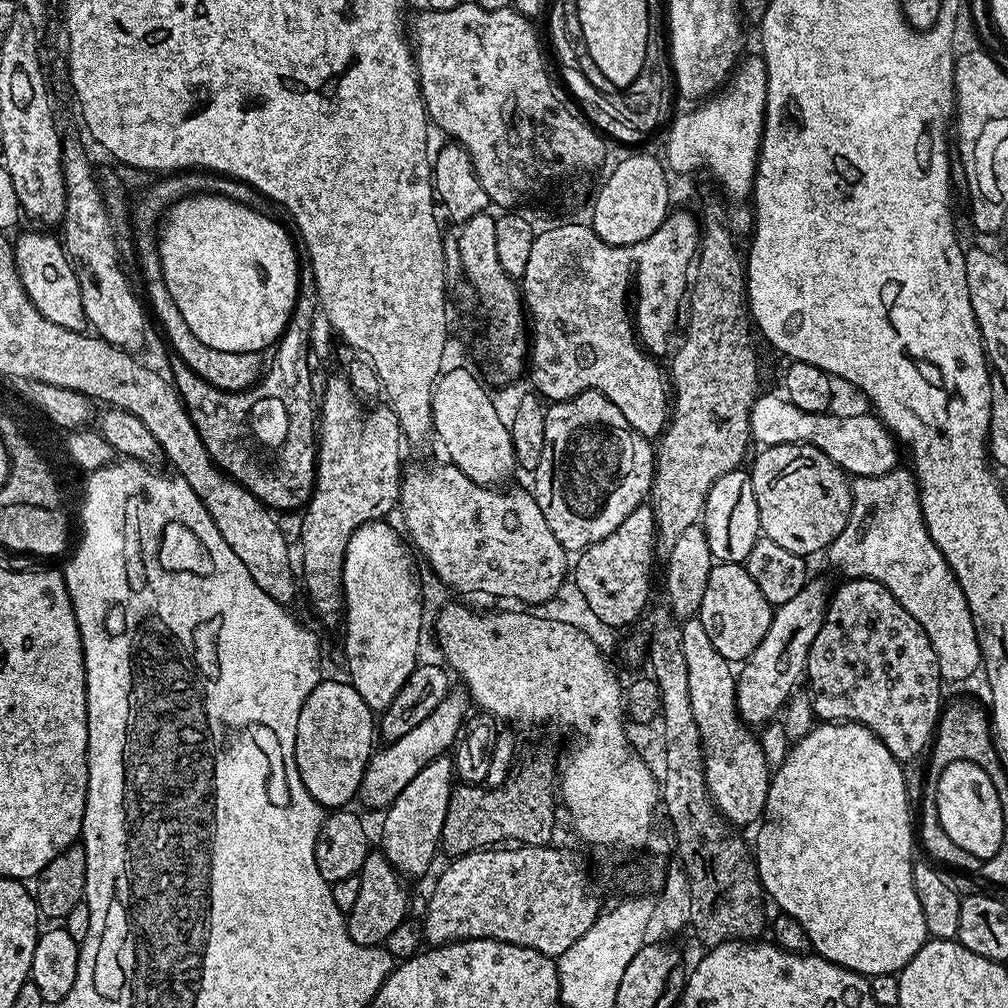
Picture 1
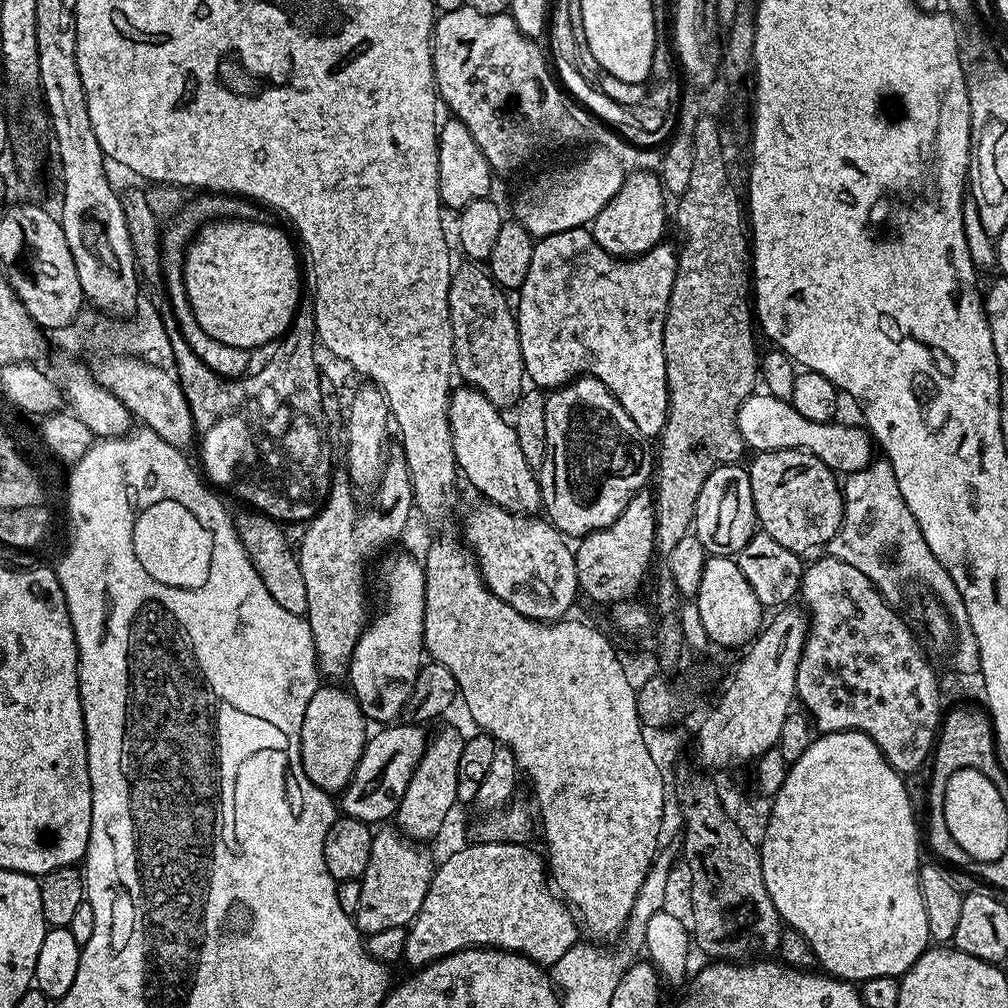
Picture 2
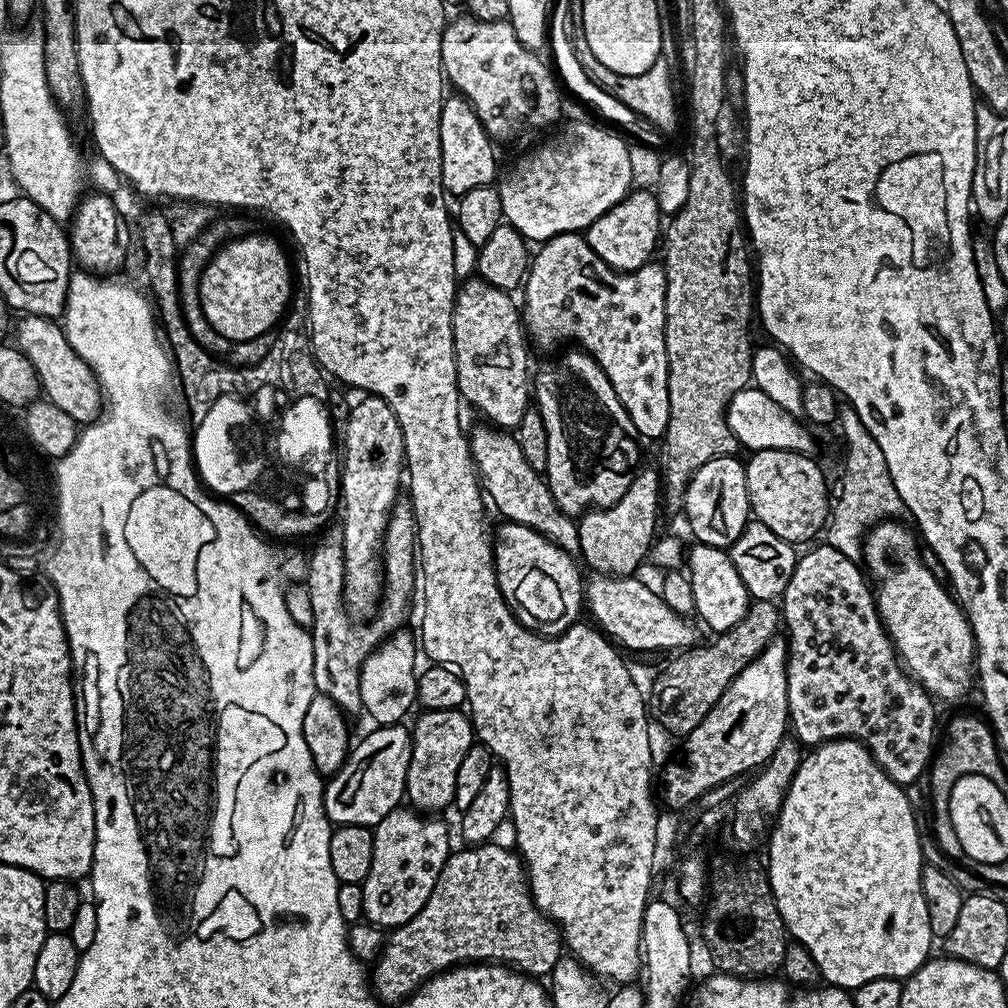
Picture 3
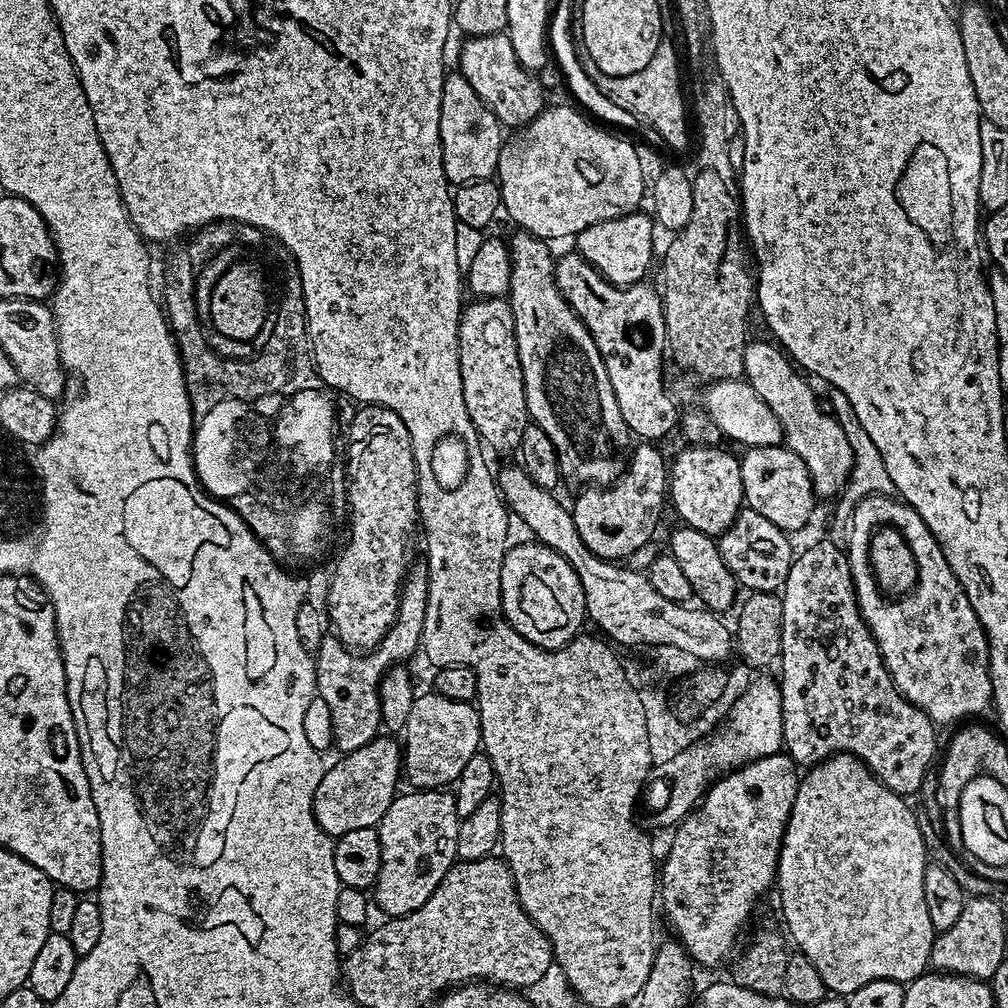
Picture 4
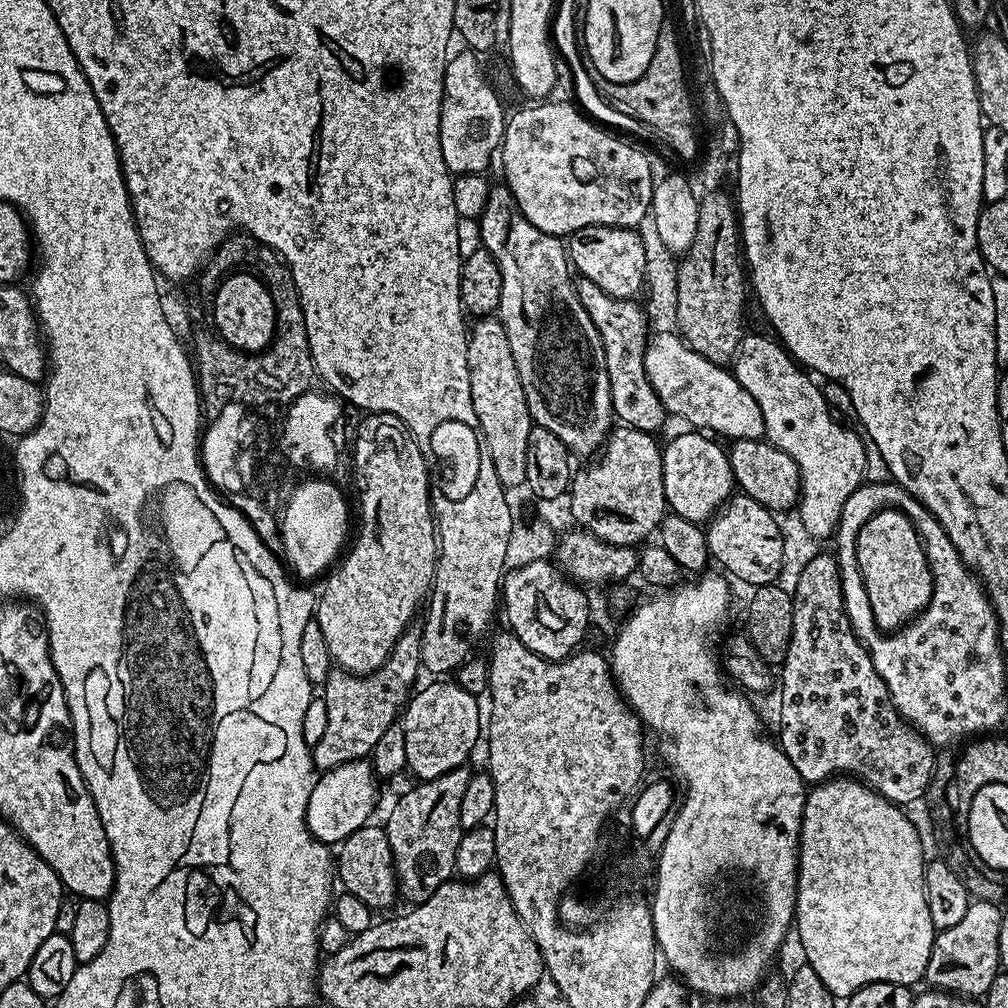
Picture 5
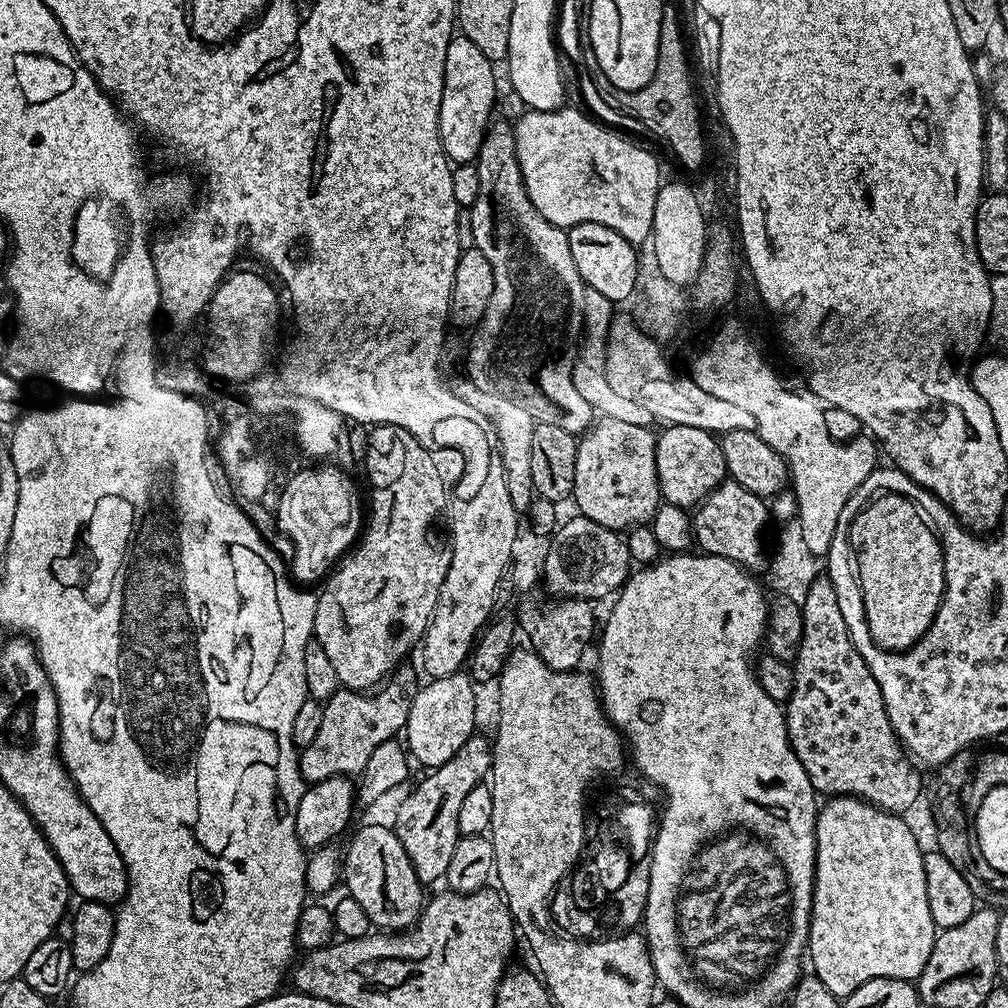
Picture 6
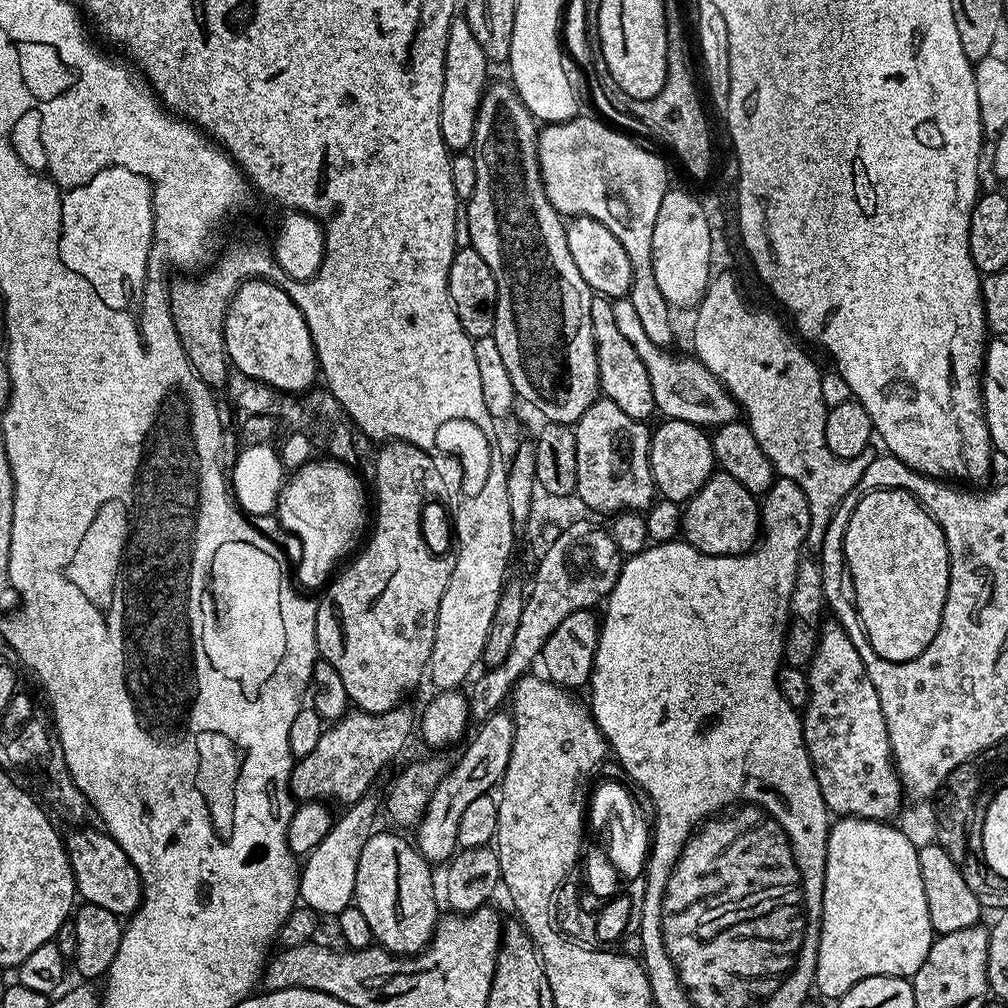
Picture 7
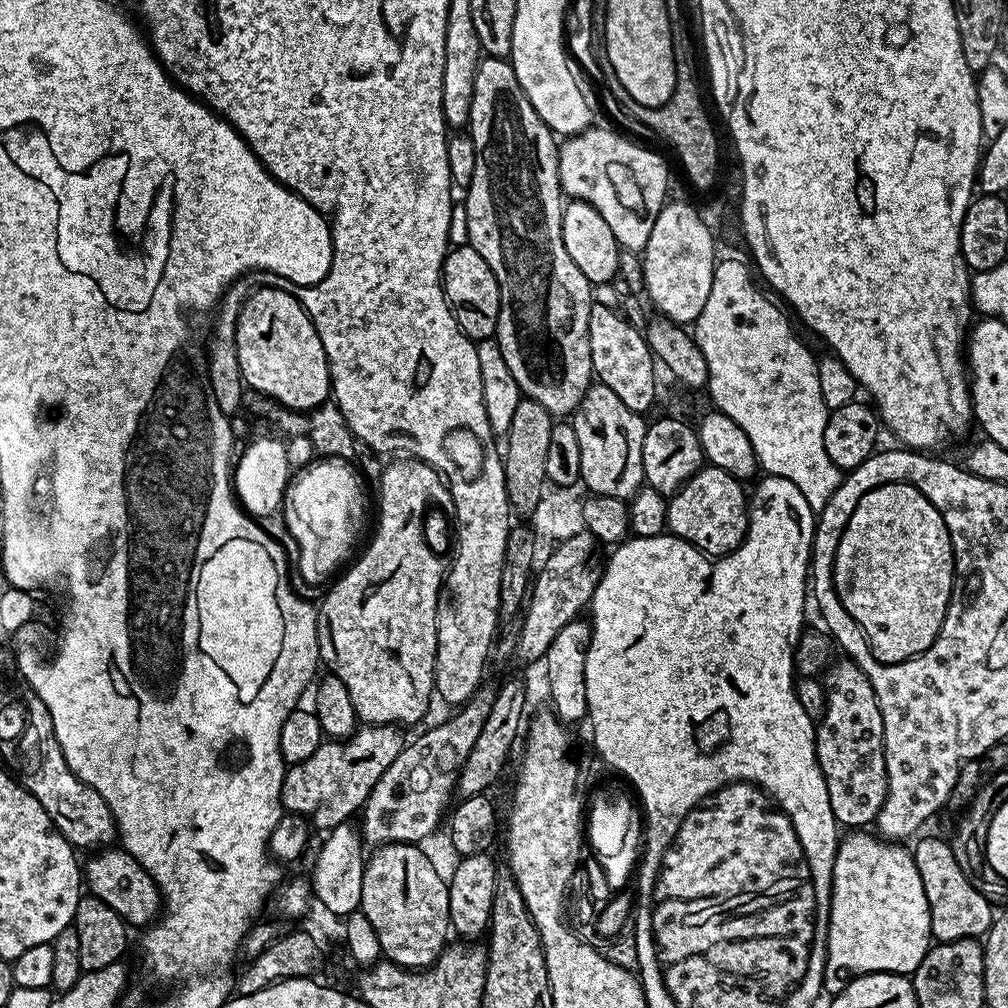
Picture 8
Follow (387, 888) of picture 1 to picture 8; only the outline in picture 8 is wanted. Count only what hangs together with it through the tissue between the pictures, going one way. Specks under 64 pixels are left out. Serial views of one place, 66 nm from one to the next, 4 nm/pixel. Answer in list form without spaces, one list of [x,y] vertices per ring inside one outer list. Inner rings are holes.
[[[508,680],[497,687],[494,706],[490,706],[490,718],[486,718],[486,726],[482,726],[482,734],[478,734],[478,742],[474,742],[474,750],[470,750],[470,758],[460,768],[458,792],[461,797],[478,796],[487,793],[488,787],[500,776],[504,763],[508,760],[508,751],[516,744],[516,735],[521,735],[524,720],[524,688],[516,680]]]

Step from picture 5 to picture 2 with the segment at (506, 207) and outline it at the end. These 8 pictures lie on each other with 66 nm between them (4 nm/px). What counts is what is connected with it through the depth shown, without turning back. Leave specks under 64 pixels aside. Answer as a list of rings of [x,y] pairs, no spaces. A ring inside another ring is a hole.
[[[577,376],[571,380],[569,384],[565,384],[562,388],[549,391],[546,396],[546,458],[542,462],[542,466],[538,469],[538,479],[540,482],[540,498],[542,501],[542,512],[545,517],[560,531],[565,537],[583,538],[592,532],[597,532],[603,528],[608,528],[618,518],[618,514],[622,514],[622,510],[626,510],[626,506],[638,495],[639,492],[645,491],[644,484],[653,479],[654,476],[654,460],[648,452],[643,448],[641,443],[642,437],[636,431],[634,422],[630,422],[630,414],[626,414],[626,410],[622,410],[622,406],[614,398],[614,394],[610,394],[610,390],[606,390],[606,386],[602,382],[598,382],[598,378],[593,376]]]

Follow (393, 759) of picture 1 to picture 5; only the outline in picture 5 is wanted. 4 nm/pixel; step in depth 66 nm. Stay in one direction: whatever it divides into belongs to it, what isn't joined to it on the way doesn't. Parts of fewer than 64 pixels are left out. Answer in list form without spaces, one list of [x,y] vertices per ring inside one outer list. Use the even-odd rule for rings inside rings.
[[[367,759],[351,760],[337,768],[327,769],[317,779],[314,790],[310,790],[310,798],[306,806],[306,822],[308,829],[312,831],[312,837],[326,845],[336,846],[348,835],[354,834],[360,827],[369,823],[373,819],[372,811],[376,808],[376,783],[378,783],[378,777]]]

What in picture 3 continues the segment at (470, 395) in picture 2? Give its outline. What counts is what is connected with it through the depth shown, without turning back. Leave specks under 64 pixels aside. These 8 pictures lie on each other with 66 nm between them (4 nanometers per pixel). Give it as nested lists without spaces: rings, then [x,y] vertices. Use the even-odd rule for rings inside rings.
[[[495,426],[485,427],[476,428],[473,432],[471,429],[470,447],[472,461],[476,464],[476,471],[491,507],[493,504],[504,515],[505,521],[530,526],[547,540],[554,541],[562,550],[570,554],[579,553],[580,529],[577,521],[556,505],[541,473],[535,472],[530,462],[526,462],[526,457],[522,455],[522,446],[518,446],[515,435]]]

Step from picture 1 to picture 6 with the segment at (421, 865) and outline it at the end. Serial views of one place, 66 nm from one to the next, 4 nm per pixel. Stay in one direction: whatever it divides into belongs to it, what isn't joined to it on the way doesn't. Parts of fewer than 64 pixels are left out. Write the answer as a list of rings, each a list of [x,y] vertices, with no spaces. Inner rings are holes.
[[[464,672],[454,675],[433,677],[428,684],[417,691],[414,702],[411,703],[410,716],[407,718],[407,726],[404,731],[404,742],[409,755],[431,770],[440,768],[450,760],[466,744],[476,729],[476,690],[472,678]]]

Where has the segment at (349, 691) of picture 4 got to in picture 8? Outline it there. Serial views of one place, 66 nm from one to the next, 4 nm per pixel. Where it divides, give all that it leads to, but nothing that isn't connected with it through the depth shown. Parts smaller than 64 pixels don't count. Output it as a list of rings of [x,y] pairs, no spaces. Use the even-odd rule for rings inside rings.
[[[370,724],[357,727],[347,739],[329,739],[306,758],[306,762],[291,765],[284,773],[280,800],[285,813],[303,816],[313,829],[331,830],[347,824],[352,815],[363,809],[378,778],[386,774],[390,762],[398,758],[406,737],[395,724]]]

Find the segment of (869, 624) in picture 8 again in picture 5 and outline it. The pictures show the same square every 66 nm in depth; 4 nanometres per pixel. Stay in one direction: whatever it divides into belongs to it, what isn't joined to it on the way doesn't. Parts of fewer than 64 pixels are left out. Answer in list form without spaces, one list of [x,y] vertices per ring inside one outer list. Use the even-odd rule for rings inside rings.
[[[895,508],[876,512],[863,524],[856,549],[876,627],[884,632],[893,632],[919,616],[932,597],[932,575],[924,544],[908,515]]]

